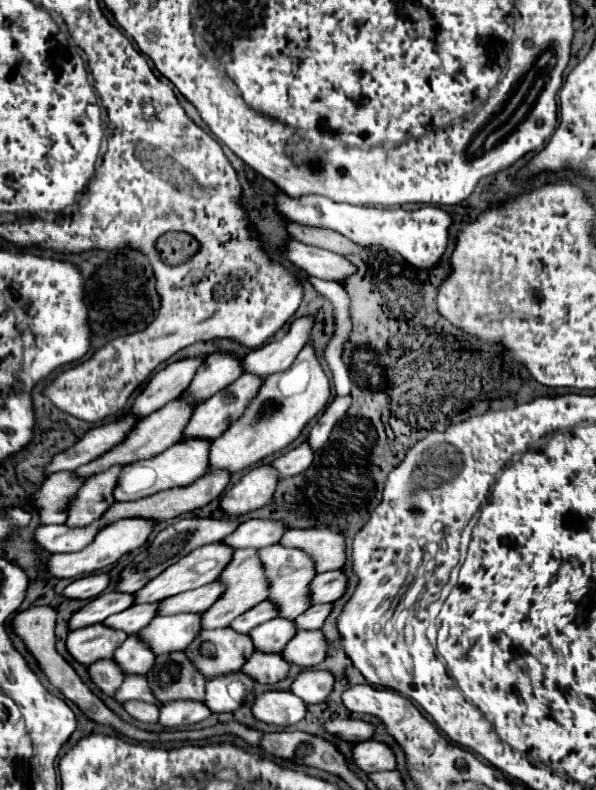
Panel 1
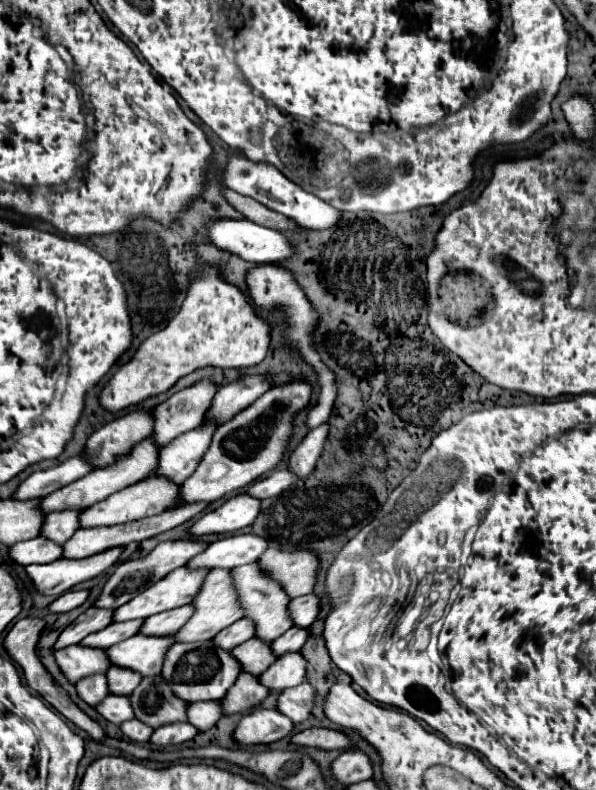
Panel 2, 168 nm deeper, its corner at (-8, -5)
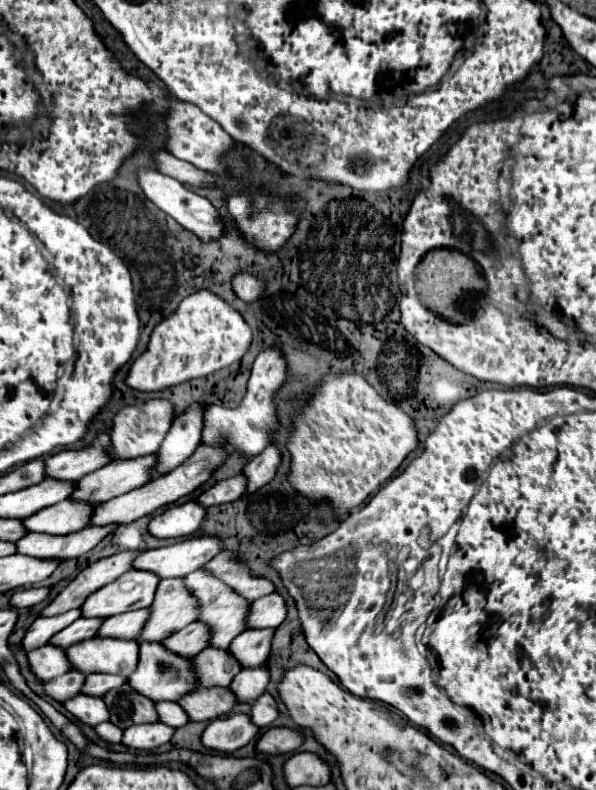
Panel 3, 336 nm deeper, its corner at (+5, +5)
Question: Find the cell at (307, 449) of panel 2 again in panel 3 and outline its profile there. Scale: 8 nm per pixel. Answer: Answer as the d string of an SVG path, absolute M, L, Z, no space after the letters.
M269 444L259 456L255 456L245 468L243 472L249 478L247 484L247 492L255 492L257 488L265 486L267 482L271 482L277 474L277 468L281 464L281 450L275 444Z

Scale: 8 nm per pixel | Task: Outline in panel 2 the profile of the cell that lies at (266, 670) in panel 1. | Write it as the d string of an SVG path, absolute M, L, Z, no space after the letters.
M242 672L226 696L220 698L220 706L224 708L224 714L246 712L256 708L266 698L266 694L270 694L270 690L264 688L256 676Z

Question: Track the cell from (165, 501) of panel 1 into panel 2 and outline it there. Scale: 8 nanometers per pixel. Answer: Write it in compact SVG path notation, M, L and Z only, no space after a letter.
M188 504L188 506L182 506L182 508L172 508L168 512L162 512L162 514L156 514L156 516L150 516L150 518L144 518L144 520L136 520L136 522L128 522L128 524L120 524L120 526L108 526L108 528L88 528L88 530L76 530L72 540L64 542L64 556L62 558L70 558L70 560L80 560L80 558L88 558L88 556L94 556L98 552L104 552L108 548L116 548L116 546L126 546L130 542L142 542L142 540L148 540L160 532L166 532L178 524L184 524L188 522L194 514L198 514L200 510L204 510L206 504Z

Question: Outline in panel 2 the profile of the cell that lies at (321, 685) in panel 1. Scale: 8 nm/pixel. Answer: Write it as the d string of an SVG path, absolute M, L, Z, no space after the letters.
M302 682L300 686L280 692L276 708L278 712L284 712L284 716L288 716L294 724L300 724L310 716L312 704L314 704L314 688Z

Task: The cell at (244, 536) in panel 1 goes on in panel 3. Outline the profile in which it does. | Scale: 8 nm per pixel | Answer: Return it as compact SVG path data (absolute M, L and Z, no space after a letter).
M193 536L167 548L147 550L133 568L151 570L161 574L161 578L177 578L199 570L219 552L223 552L223 540L219 536Z

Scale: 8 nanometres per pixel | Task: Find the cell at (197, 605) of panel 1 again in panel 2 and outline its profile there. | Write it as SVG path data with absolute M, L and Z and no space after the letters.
M180 606L176 610L168 610L168 612L160 612L156 616L150 616L144 620L144 624L140 626L140 634L148 634L148 636L172 636L174 632L178 632L186 620L192 616L192 606Z

